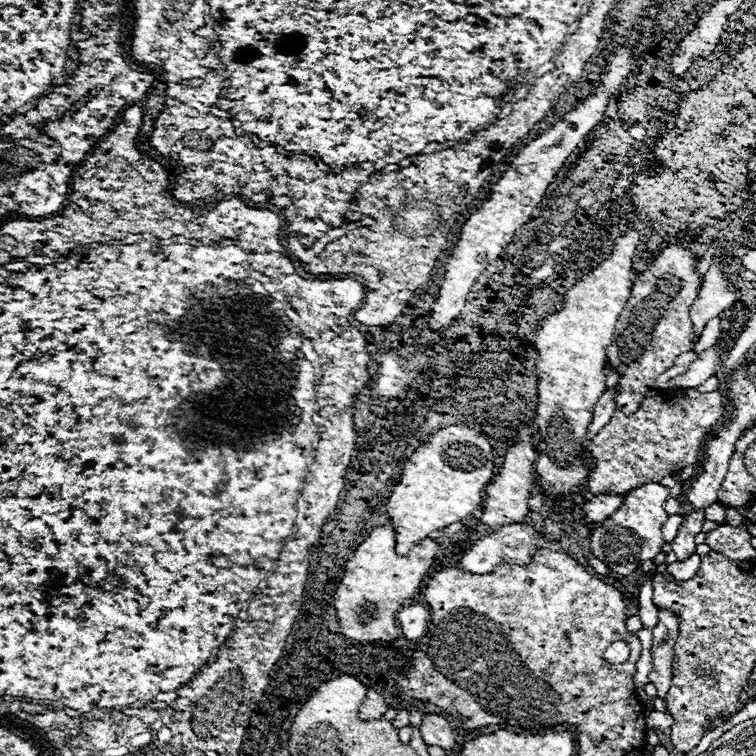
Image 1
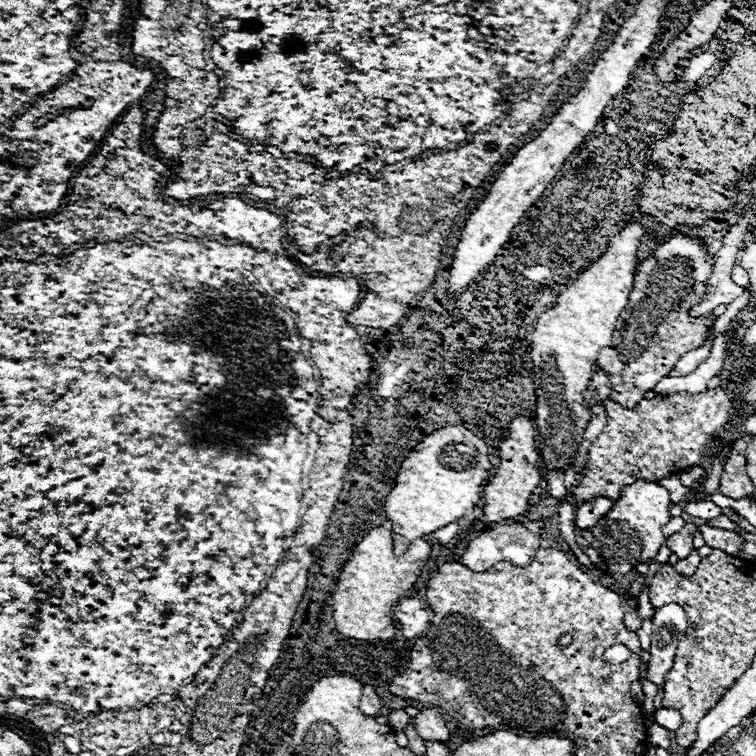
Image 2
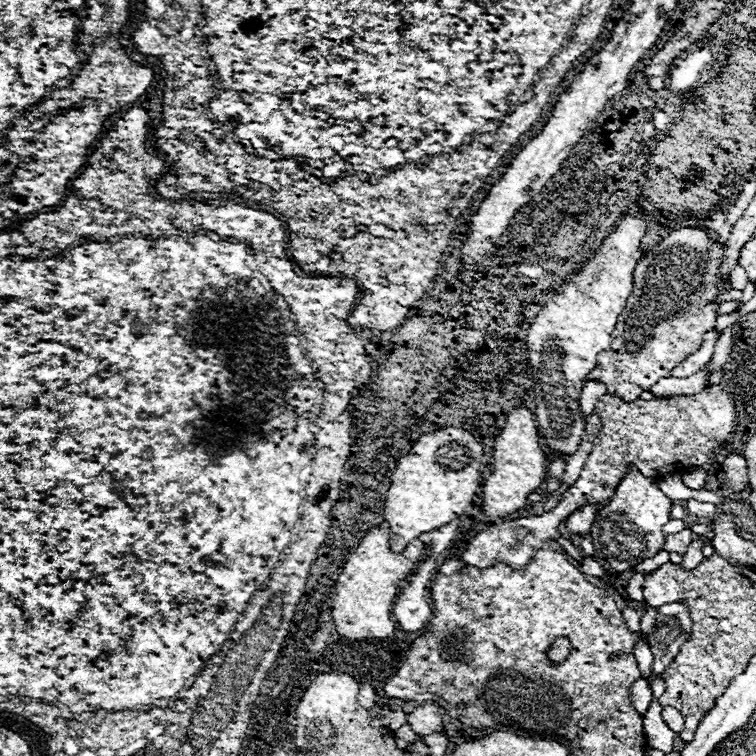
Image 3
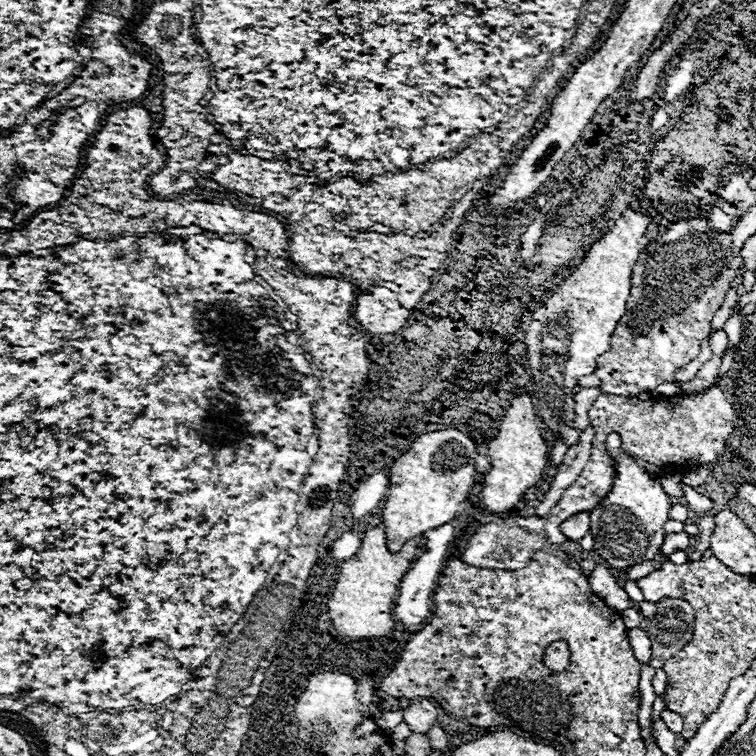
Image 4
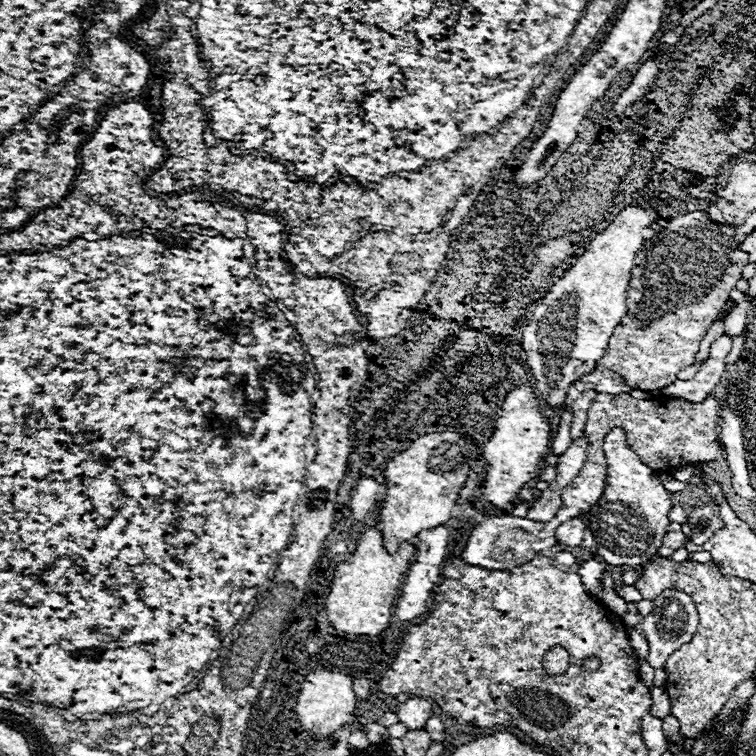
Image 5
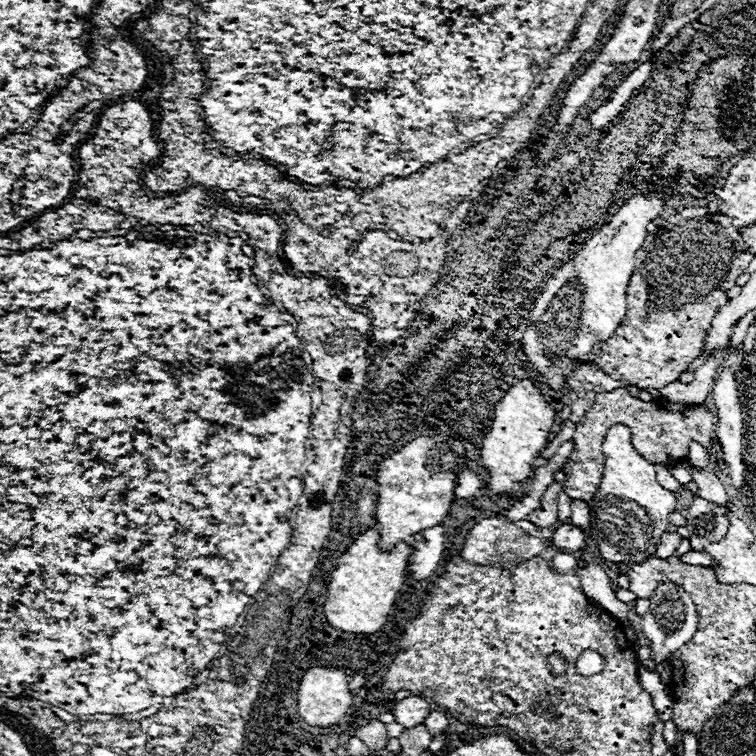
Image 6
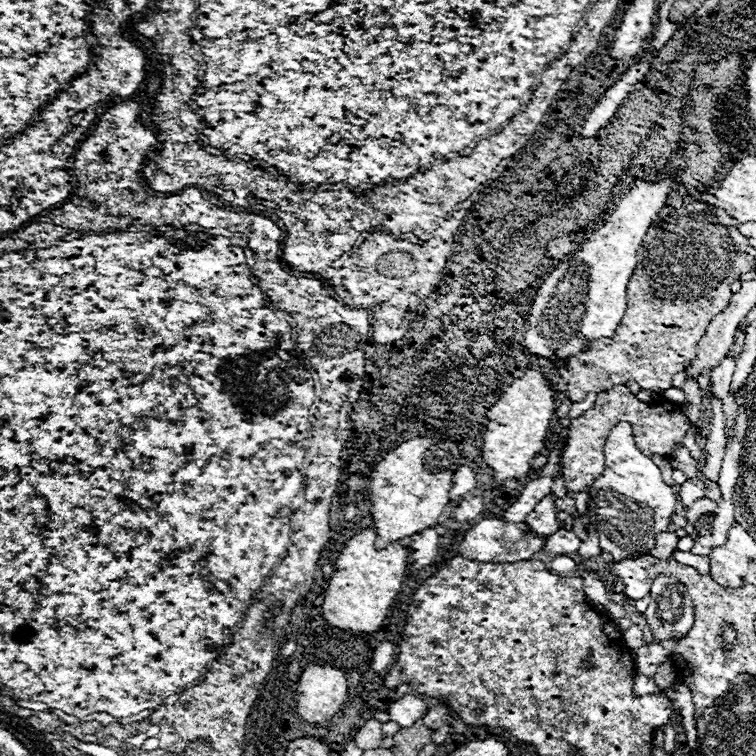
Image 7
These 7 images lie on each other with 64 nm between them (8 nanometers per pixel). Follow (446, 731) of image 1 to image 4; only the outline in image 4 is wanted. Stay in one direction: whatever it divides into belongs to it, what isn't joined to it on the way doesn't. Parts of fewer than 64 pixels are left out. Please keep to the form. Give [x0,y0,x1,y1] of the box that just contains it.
[402,698,438,732]

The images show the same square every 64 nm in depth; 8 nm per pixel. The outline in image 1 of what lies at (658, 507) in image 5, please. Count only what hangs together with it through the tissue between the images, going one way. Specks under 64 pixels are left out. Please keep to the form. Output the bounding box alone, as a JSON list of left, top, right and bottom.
[590,482,670,576]

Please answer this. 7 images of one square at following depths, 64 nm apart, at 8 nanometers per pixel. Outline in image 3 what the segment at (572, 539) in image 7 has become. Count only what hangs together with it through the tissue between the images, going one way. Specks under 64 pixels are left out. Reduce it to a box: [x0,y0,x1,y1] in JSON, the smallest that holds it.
[566,504,600,534]

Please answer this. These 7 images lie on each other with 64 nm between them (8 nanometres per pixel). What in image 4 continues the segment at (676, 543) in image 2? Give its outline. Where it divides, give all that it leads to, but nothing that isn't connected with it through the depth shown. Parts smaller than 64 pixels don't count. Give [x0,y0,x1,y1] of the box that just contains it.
[660,534,690,556]

